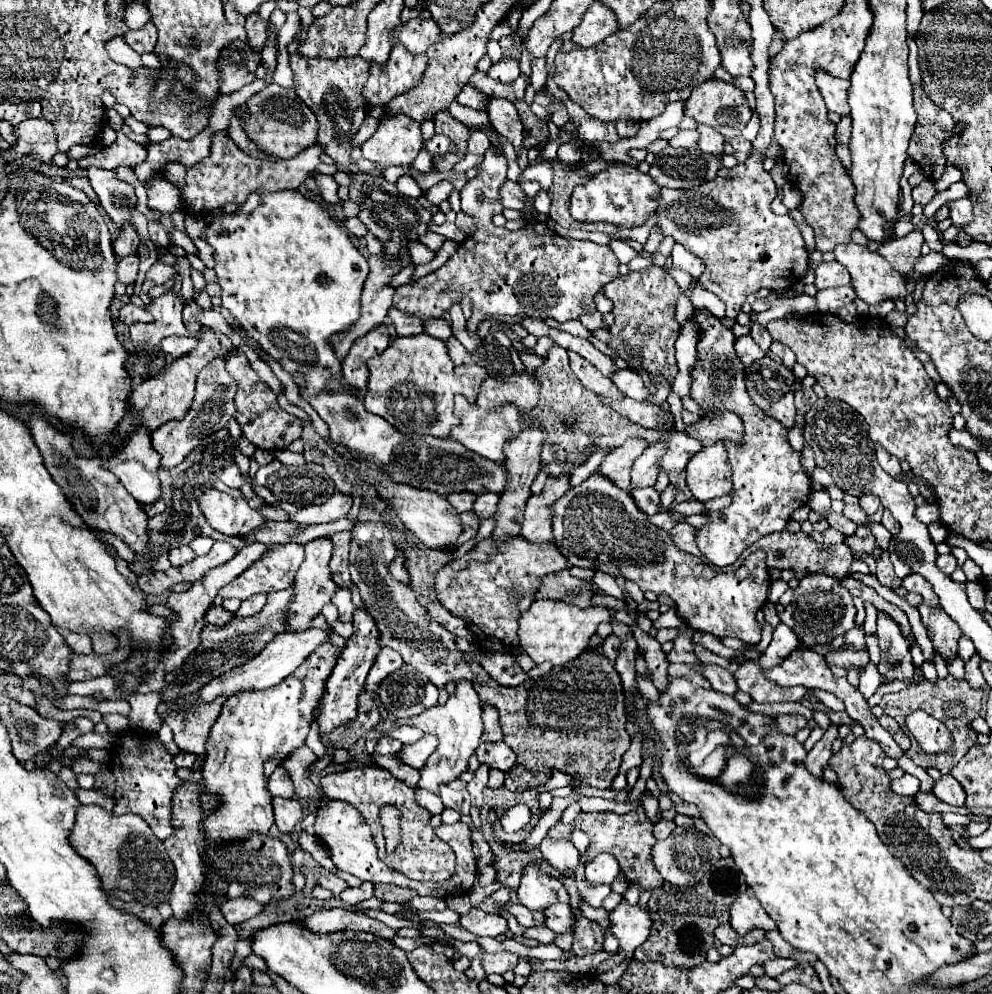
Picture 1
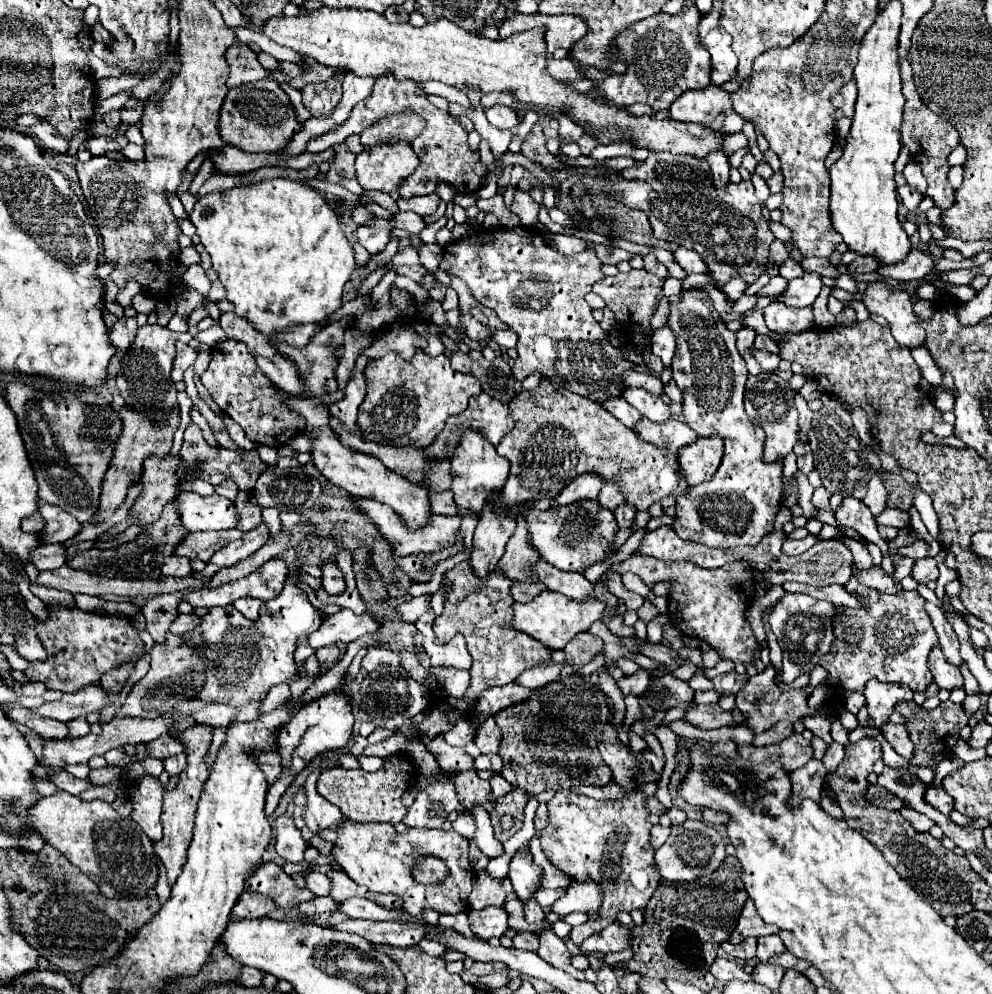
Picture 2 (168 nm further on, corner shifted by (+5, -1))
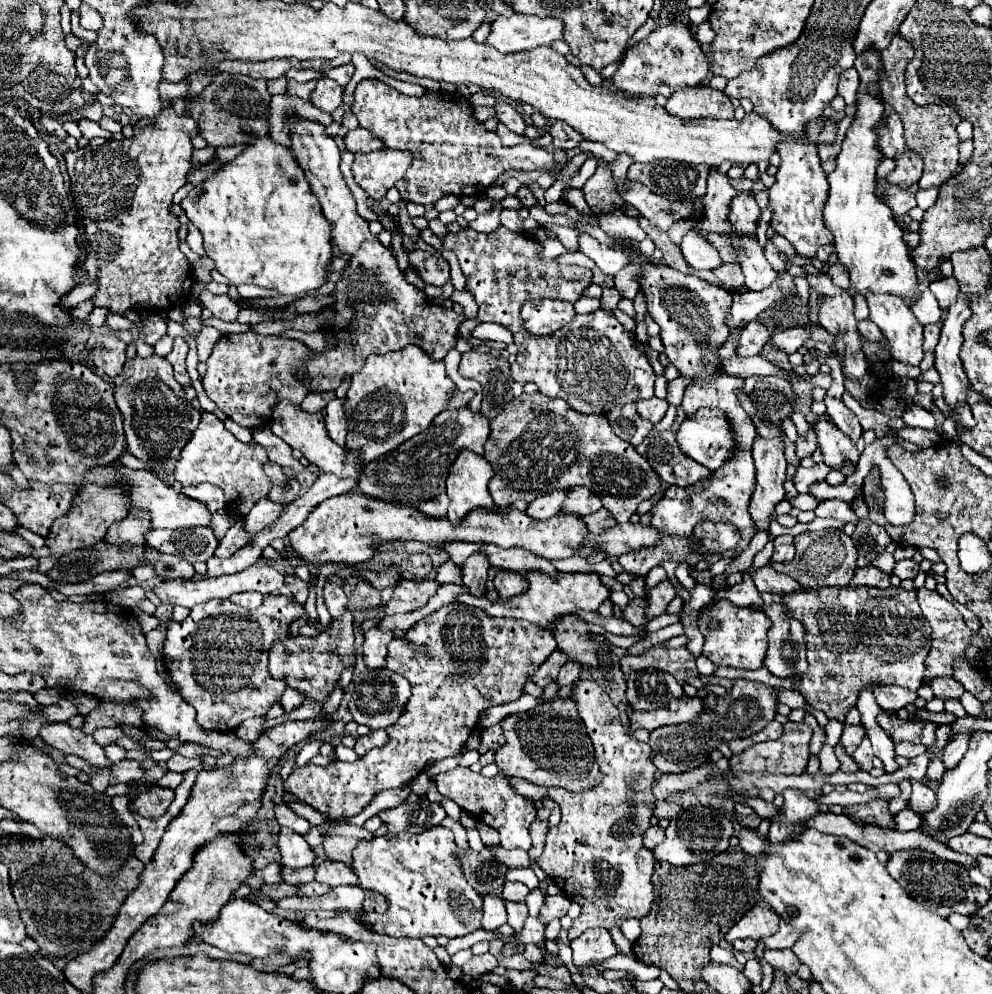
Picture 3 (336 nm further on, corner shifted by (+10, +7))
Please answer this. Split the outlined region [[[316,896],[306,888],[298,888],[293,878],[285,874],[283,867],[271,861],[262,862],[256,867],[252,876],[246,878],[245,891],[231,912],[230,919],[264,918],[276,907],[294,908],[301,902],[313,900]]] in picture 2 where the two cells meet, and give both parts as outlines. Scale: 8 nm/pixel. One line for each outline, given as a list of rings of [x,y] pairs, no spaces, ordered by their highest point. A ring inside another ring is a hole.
[[[271,861],[262,862],[252,876],[246,878],[245,891],[266,894],[274,898],[276,907],[294,908],[316,896],[306,888],[298,888],[283,867]]]
[[[243,891],[231,912],[230,919],[264,918],[276,909],[274,898],[266,894]]]

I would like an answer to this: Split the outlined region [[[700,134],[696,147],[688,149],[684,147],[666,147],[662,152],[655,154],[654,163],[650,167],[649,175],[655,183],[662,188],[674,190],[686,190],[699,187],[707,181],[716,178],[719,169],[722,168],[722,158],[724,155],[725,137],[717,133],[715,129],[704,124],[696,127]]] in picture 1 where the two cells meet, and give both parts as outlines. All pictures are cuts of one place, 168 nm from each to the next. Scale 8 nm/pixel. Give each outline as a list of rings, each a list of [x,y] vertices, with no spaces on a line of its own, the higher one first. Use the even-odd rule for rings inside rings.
[[[698,124],[696,129],[700,134],[696,146],[705,153],[710,153],[713,156],[721,158],[724,155],[725,137],[708,125]]]
[[[669,146],[655,156],[649,175],[662,188],[694,189],[712,181],[722,168],[722,158],[705,153],[697,146],[692,149]]]

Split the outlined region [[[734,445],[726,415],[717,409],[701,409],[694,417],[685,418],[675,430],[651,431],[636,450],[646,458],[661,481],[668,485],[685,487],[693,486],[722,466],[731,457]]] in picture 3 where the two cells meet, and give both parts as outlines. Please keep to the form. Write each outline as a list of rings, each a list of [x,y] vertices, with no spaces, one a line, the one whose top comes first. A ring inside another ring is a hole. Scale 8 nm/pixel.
[[[717,409],[698,410],[676,426],[675,434],[683,454],[709,471],[722,466],[735,445],[726,415]]]
[[[674,428],[665,432],[651,431],[636,450],[646,458],[661,481],[668,485],[693,486],[711,474],[711,471],[683,454]]]

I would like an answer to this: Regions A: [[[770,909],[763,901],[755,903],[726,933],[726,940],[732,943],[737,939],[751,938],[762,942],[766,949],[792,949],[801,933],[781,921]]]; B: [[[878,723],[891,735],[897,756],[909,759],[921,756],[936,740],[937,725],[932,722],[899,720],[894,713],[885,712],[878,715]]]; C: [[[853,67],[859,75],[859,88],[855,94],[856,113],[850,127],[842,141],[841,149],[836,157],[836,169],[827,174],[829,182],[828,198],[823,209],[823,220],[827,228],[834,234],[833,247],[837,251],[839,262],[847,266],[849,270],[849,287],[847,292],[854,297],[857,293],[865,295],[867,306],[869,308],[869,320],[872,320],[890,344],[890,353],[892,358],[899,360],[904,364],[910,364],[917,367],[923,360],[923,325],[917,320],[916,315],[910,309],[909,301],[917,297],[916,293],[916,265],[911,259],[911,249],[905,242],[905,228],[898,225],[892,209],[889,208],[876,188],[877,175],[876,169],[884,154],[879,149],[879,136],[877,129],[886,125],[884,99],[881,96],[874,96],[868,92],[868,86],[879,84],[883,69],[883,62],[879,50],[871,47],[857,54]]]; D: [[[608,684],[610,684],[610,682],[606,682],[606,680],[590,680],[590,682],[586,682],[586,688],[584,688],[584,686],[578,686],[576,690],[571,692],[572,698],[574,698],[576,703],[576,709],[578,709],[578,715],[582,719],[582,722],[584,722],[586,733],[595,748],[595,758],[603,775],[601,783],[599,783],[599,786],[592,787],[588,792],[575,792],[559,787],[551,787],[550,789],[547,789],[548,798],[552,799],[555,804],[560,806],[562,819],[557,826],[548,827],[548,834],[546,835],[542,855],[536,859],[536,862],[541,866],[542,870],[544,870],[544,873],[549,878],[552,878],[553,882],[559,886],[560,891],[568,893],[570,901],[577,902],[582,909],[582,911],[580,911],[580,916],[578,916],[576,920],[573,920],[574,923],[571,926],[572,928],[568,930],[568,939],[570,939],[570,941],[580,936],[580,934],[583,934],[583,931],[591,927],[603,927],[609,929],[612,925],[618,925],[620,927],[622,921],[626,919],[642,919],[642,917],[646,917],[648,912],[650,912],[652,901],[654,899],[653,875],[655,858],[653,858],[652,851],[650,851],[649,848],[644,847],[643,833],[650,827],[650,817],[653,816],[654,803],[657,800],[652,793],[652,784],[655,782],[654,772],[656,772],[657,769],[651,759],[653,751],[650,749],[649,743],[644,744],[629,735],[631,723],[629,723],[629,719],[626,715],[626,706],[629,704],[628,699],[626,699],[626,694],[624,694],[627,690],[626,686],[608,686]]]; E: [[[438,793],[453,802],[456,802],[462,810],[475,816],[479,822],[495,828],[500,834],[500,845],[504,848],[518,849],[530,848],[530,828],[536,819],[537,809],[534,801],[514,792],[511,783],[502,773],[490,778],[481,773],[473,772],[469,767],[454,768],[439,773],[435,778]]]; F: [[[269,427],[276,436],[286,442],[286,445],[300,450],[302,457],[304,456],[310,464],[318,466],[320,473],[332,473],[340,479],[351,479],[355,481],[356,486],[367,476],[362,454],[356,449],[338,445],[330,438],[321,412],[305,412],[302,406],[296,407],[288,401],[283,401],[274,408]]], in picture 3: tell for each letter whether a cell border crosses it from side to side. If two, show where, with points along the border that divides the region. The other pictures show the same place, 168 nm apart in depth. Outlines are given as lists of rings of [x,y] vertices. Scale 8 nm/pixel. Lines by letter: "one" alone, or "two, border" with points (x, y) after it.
A: two, border (780, 920), (778, 929), (774, 933), (758, 940)
B: two, border (895, 743), (904, 740), (927, 746)
C: two, border (864, 294), (868, 292), (894, 293), (907, 302)
D: one
E: one
F: one

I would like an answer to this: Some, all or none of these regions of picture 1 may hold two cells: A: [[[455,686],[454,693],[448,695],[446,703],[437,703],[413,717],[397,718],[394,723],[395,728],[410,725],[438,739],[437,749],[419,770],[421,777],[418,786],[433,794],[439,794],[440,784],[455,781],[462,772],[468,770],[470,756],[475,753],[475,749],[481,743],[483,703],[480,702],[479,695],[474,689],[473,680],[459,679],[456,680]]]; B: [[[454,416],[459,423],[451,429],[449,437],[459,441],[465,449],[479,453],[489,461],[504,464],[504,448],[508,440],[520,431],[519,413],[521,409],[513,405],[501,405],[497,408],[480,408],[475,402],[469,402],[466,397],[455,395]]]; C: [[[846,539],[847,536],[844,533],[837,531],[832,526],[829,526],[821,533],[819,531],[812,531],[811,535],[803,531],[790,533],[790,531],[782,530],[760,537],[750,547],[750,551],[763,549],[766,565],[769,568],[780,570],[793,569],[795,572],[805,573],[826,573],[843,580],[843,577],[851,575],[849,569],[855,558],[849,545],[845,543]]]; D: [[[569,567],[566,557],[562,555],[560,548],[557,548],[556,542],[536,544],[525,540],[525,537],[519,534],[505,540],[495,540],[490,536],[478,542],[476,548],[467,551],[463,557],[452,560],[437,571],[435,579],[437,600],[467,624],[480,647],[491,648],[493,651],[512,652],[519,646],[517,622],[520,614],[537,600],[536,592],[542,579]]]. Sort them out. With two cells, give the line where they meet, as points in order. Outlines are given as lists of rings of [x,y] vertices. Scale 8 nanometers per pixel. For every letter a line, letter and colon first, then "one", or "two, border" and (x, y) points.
A: one
B: one
C: two, border (811, 535), (818, 542), (844, 543)
D: one

